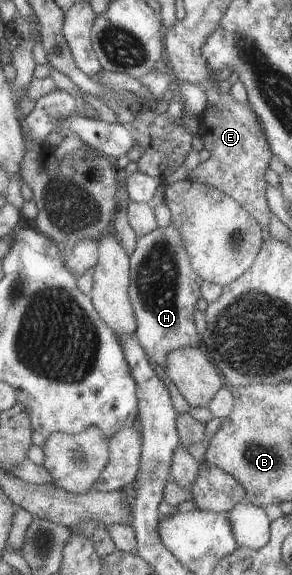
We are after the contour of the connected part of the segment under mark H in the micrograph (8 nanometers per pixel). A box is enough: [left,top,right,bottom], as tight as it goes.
[127,223,202,377]

